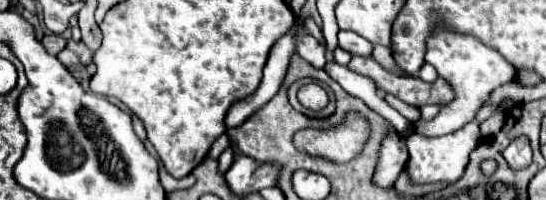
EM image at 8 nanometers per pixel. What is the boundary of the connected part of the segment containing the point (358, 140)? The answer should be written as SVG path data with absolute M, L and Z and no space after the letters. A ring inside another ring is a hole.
M349 112L345 124L325 130L299 130L294 136L294 143L300 152L321 156L332 162L347 162L363 148L367 136L369 126L365 118L357 112Z

